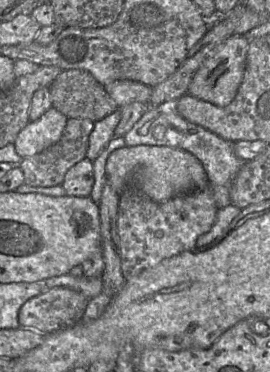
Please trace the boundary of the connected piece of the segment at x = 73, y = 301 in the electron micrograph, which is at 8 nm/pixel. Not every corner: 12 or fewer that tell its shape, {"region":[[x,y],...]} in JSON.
{"region":[[54,287],[27,300],[19,328],[46,336],[79,322],[85,296]]}

